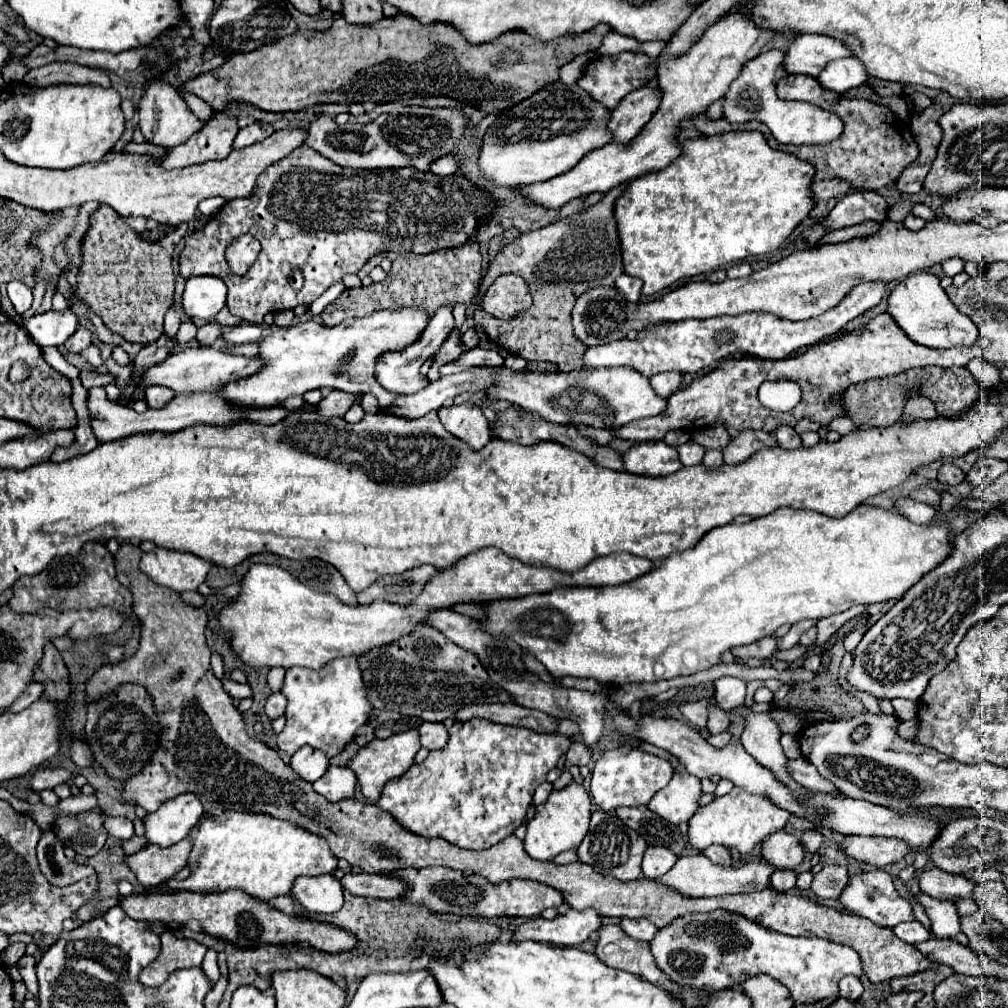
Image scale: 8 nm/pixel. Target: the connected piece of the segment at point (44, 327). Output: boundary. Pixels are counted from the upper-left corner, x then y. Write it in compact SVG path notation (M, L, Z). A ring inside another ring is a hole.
M48 310L44 314L34 314L32 318L26 318L22 326L38 346L60 346L76 332L78 318L72 310Z

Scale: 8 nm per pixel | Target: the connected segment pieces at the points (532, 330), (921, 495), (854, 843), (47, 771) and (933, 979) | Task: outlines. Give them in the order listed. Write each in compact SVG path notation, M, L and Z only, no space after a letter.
M626 184L610 190L598 204L586 208L574 218L548 224L540 230L518 236L516 244L506 244L496 258L490 260L481 282L482 290L502 274L518 274L530 286L532 306L510 320L498 320L480 310L478 300L474 312L476 326L484 328L494 342L502 342L504 348L528 362L554 362L560 372L578 370L586 346L572 334L572 308L578 294L592 290L592 286L614 286L616 278L624 272L616 222L612 218L612 206L624 188Z
M930 486L916 488L916 490L910 492L910 496L912 496L914 500L918 500L918 502L924 502L924 504L934 506L934 510L940 508L940 494L938 494L934 488L930 488Z
M850 836L840 842L840 848L860 862L868 862L874 866L886 866L900 862L912 848L900 838L886 836Z
M44 768L44 770L38 770L34 776L32 776L32 790L40 792L40 790L46 790L46 788L54 788L56 784L62 784L66 780L72 778L72 772L64 770L64 768Z
M936 966L936 970L928 970L922 974L914 974L914 976L906 976L906 978L894 978L890 982L892 986L892 994L900 994L900 992L914 992L914 990L922 990L926 994L932 994L936 984L940 984L944 978L952 976L954 970L950 966Z

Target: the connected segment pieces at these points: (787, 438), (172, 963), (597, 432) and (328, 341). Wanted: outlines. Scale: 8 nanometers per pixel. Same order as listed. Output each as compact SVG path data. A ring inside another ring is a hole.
M778 426L778 430L774 430L772 436L776 438L778 446L782 446L782 448L798 448L800 446L800 436L790 426Z
M164 930L160 934L162 950L158 958L150 964L148 970L142 970L140 982L146 986L160 986L172 970L178 968L194 968L202 964L202 954L206 954L206 946L194 942L194 940L178 940L170 930Z
M576 424L576 427L581 435L595 439L600 445L607 445L614 439L613 434L608 429L595 429L584 424Z
M416 308L378 310L366 318L348 318L334 328L328 328L316 320L306 320L306 322L300 322L290 328L276 328L260 342L260 352L256 358L262 362L262 366L260 366L258 374L254 374L250 378L242 378L238 382L230 382L230 386L224 386L222 390L218 390L218 394L222 392L222 398L238 410L282 406L288 396L294 396L294 394L304 396L306 392L316 390L316 388L340 388L340 390L352 392L352 394L354 392L372 392L378 398L380 406L390 406L390 402L394 402L396 394L384 390L376 382L374 360L384 352L404 350L406 346L410 346L412 342L416 342L420 338L424 328L426 328L426 314Z

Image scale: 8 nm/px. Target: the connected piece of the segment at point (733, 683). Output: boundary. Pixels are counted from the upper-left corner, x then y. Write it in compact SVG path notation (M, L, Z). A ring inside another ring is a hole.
M722 676L714 682L716 686L716 704L720 708L736 708L736 706L744 706L744 698L746 698L746 684L738 678L732 676Z

